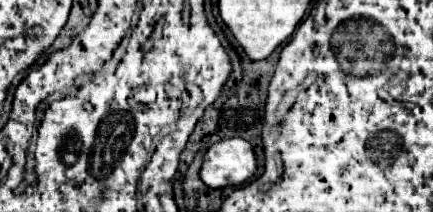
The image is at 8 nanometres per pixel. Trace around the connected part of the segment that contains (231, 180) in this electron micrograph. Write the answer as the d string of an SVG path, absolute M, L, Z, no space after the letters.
M228 138L212 144L204 156L200 178L210 188L242 186L258 170L254 146L244 138Z

